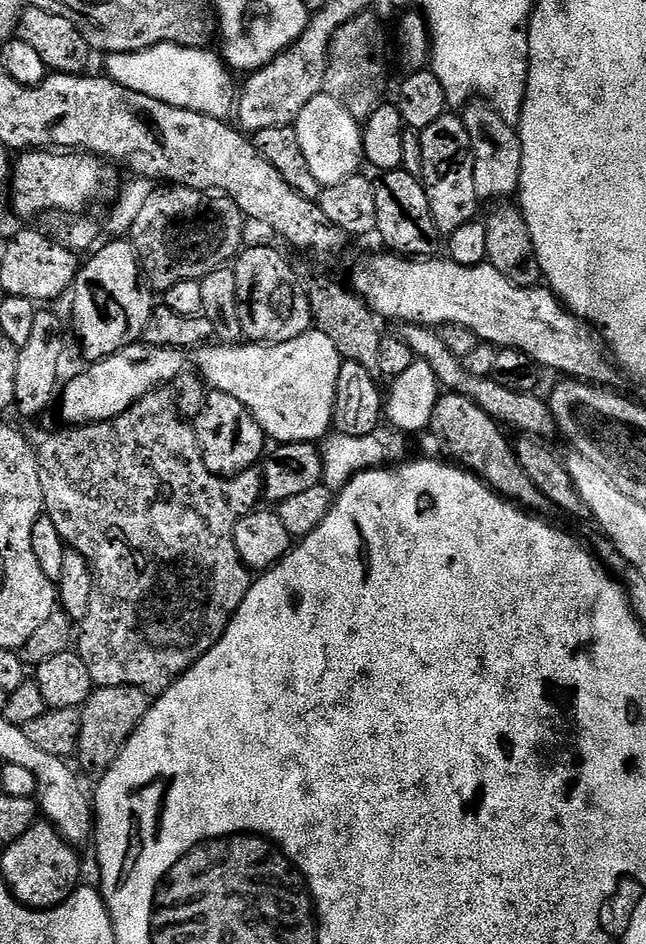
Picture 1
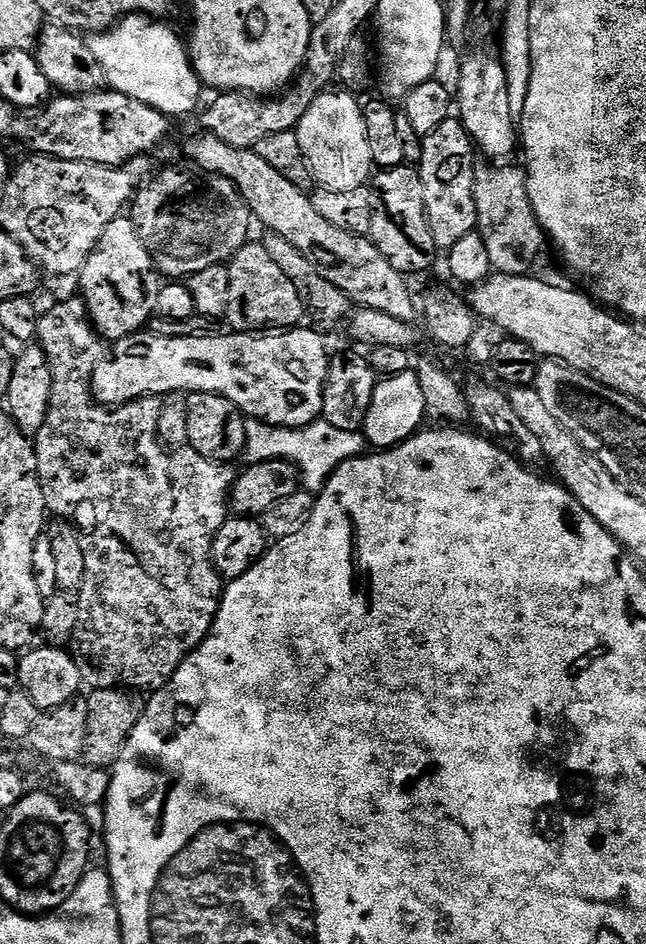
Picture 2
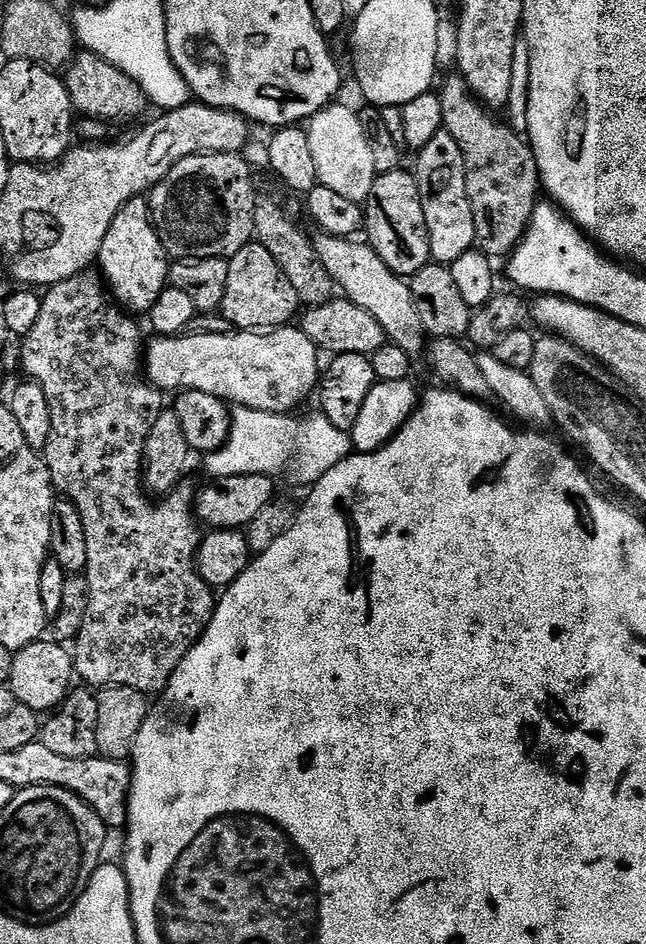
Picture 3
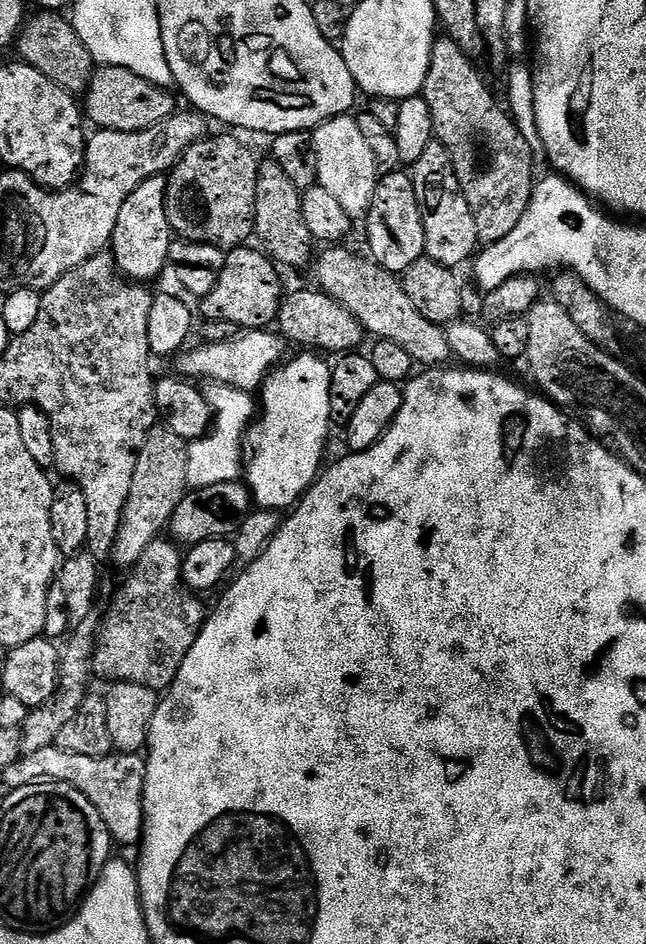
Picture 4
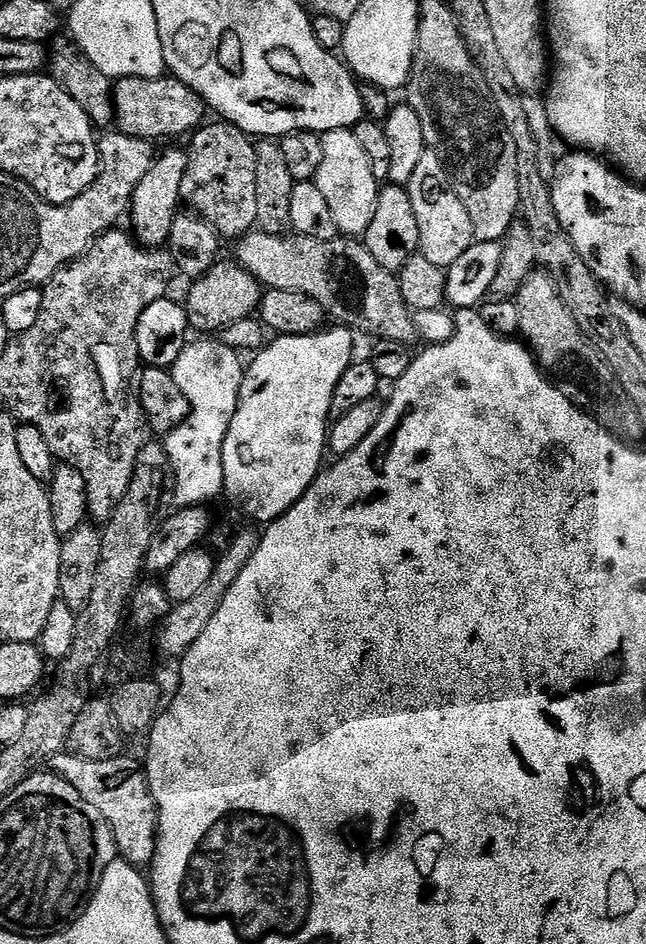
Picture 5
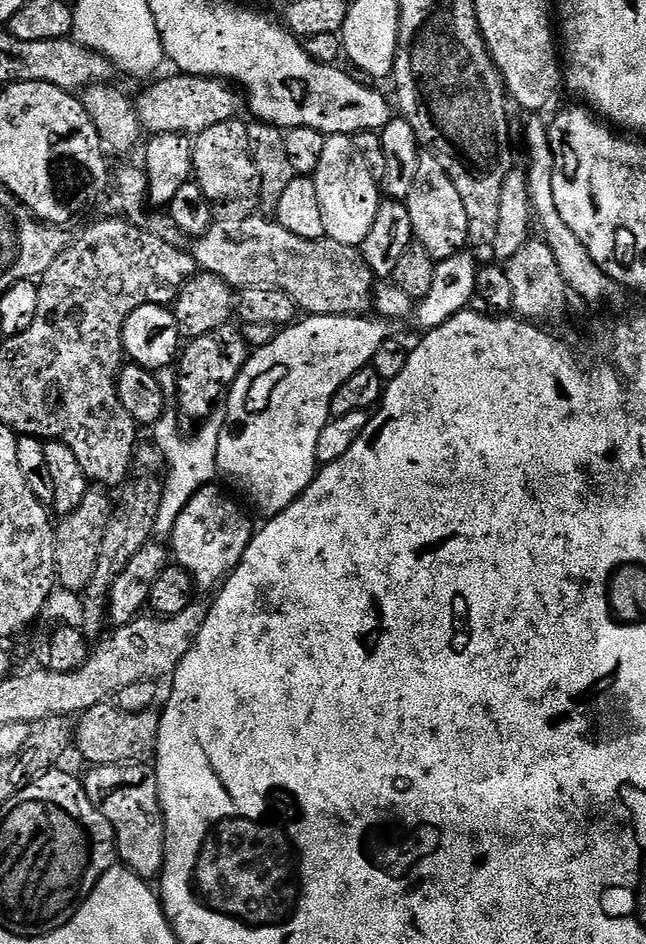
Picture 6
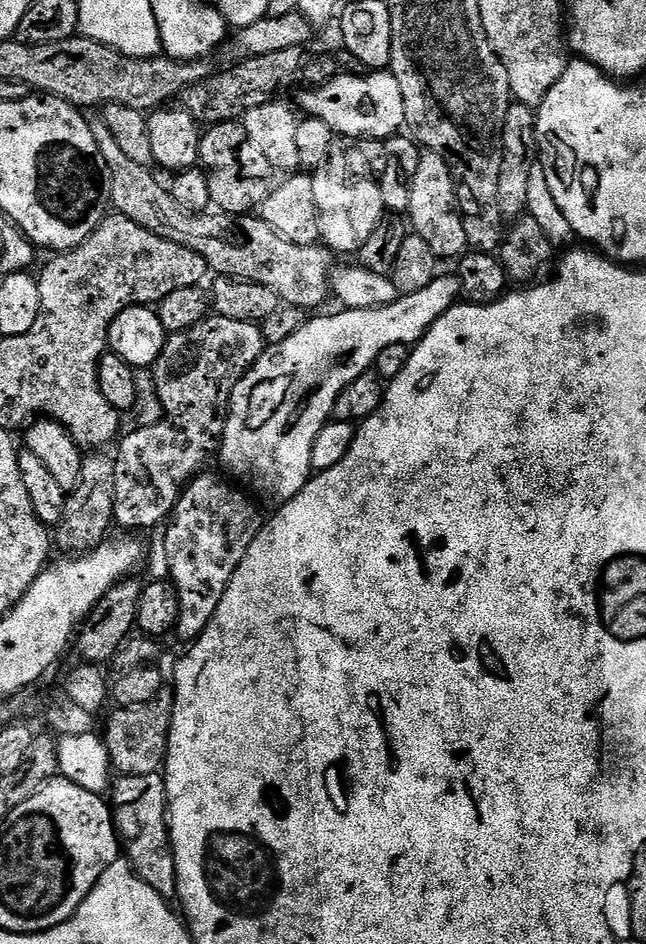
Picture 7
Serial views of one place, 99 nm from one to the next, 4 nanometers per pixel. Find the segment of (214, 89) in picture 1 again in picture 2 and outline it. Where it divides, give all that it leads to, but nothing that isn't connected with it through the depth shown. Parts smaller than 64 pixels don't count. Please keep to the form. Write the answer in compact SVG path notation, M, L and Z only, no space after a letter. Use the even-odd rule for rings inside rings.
M143 14L126 16L115 28L89 35L87 41L90 50L94 53L94 58L98 58L98 62L102 62L102 70L106 70L107 87L111 91L121 92L130 98L138 98L140 102L154 106L156 110L169 118L184 116L187 112L194 111L196 107L197 109L201 107L202 79L196 72L196 65L193 64L192 57L188 54L185 41L181 37L179 40L175 30L167 28L159 19Z

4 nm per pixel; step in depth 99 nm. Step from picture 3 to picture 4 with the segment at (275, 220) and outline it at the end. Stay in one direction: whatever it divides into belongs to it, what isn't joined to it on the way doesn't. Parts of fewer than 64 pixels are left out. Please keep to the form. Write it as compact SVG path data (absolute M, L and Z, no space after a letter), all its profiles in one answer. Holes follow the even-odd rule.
M271 158L261 159L258 164L258 186L256 187L256 231L255 239L262 245L273 264L281 269L304 268L313 263L314 241L306 226L306 218L302 218L301 193L286 178L286 173L278 162Z

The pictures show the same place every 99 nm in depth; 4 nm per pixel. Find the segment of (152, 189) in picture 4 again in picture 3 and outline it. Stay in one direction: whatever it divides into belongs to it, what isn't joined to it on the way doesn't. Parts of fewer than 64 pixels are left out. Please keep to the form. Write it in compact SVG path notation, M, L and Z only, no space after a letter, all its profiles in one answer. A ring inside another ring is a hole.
M135 196L133 200L126 202L126 206L122 206L122 210L118 210L100 247L98 268L107 291L121 309L132 314L151 313L154 302L158 302L165 288L169 287L169 267L170 257L158 238L156 227L152 225L148 201L144 196Z

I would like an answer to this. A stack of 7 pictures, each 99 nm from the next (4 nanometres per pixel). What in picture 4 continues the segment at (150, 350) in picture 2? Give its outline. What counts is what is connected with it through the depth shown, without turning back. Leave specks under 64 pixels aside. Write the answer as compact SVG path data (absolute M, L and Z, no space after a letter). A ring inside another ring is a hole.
M248 330L237 340L224 340L220 344L202 344L181 351L178 356L181 368L179 371L185 377L195 378L197 381L229 384L243 392L255 393L273 369L285 359L284 347L285 341L275 331Z

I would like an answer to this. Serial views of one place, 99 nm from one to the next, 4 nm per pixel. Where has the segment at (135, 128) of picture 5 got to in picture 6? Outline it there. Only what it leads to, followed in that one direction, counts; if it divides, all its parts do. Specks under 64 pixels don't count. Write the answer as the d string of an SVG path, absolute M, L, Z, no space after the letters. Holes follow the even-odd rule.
M175 74L165 80L157 79L141 96L135 97L138 118L145 133L178 134L195 138L202 130L218 126L218 122L230 122L237 119L246 108L246 97L237 85L227 80L217 80L215 76L189 76Z

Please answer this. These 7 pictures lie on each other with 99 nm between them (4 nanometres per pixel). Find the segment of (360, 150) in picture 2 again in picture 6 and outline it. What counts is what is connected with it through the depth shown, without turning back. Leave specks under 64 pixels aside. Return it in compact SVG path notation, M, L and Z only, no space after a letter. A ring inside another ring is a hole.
M328 136L322 146L322 158L318 161L314 179L318 190L318 202L322 205L322 220L326 222L327 239L342 242L351 248L360 248L366 234L370 234L370 228L374 226L374 218L378 218L382 188L372 176L370 166L364 161L357 141L351 136Z

